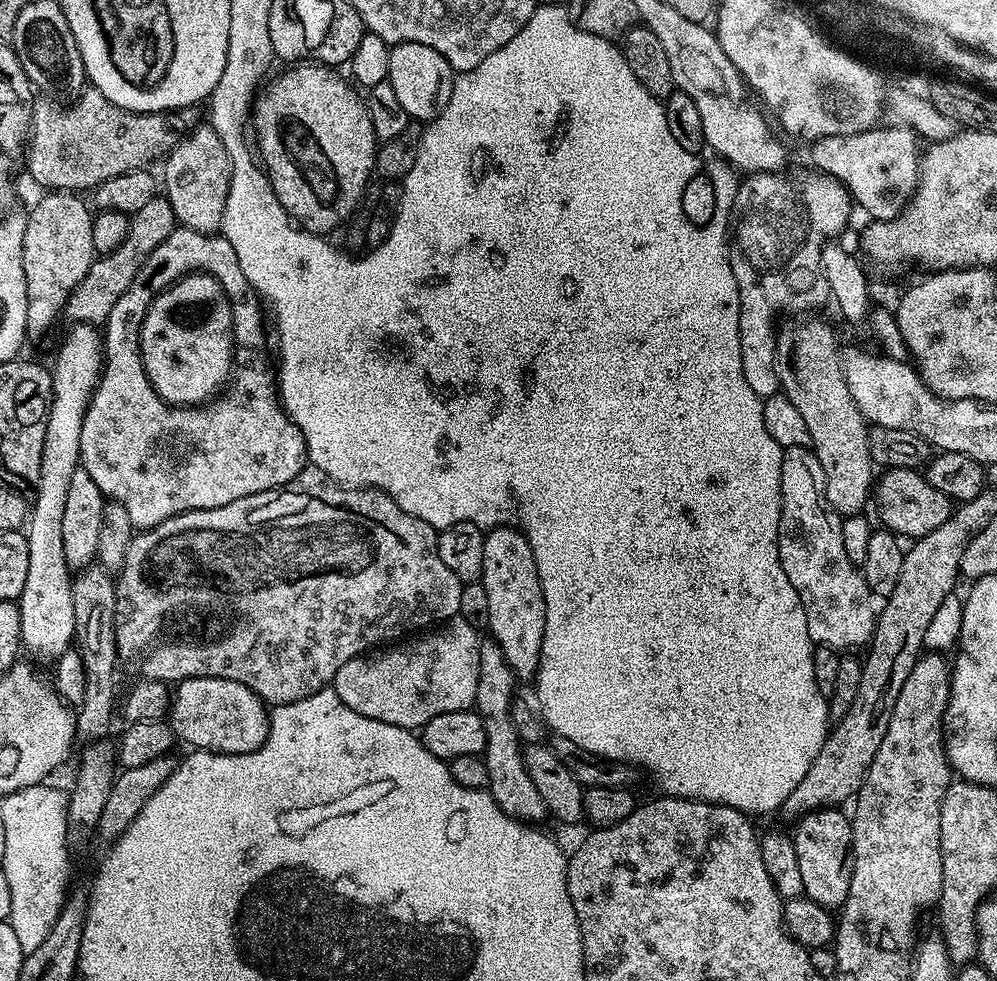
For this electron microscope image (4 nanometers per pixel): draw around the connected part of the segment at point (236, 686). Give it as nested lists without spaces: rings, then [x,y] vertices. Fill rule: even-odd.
[[[190,678],[179,681],[170,696],[166,713],[167,723],[172,725],[172,735],[177,741],[185,740],[193,749],[222,754],[250,754],[258,750],[268,737],[269,705],[254,690],[242,686],[242,682],[230,682],[226,678]]]

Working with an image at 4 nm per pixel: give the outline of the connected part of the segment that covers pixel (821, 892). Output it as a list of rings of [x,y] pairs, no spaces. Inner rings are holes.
[[[836,806],[817,808],[815,812],[799,817],[797,824],[800,825],[794,831],[804,895],[829,910],[844,907],[852,877],[852,822],[840,811]]]

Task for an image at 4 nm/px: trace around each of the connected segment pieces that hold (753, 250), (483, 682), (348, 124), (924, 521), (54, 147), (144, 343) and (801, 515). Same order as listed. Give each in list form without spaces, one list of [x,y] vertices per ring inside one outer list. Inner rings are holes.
[[[753,172],[743,177],[744,181],[740,184],[740,189],[736,192],[736,201],[733,202],[732,208],[736,211],[736,221],[732,224],[732,232],[730,228],[730,247],[727,249],[730,254],[730,266],[734,270],[734,278],[738,282],[738,294],[740,295],[740,341],[742,342],[742,370],[746,374],[746,383],[761,398],[766,396],[775,396],[779,393],[780,374],[776,366],[776,338],[778,335],[778,323],[776,324],[776,316],[780,316],[783,312],[792,312],[791,314],[808,314],[813,310],[820,310],[824,303],[829,303],[832,291],[828,285],[828,279],[822,275],[821,269],[818,267],[820,263],[820,250],[825,243],[831,241],[844,227],[848,224],[848,219],[852,216],[852,208],[854,209],[854,201],[848,195],[848,189],[833,176],[825,174],[811,174],[805,180],[787,180],[784,174],[780,172]]]
[[[491,638],[481,639],[478,650],[478,690],[474,708],[480,713],[486,726],[486,746],[482,755],[488,771],[487,791],[492,793],[502,811],[515,820],[540,822],[543,816],[549,815],[549,811],[546,802],[542,802],[542,794],[538,794],[534,778],[528,773],[526,748],[512,717],[512,701],[517,695],[516,684],[518,685],[518,677],[506,662],[502,646],[498,646],[498,642]]]
[[[300,62],[289,68],[292,69],[282,73],[255,97],[250,113],[251,127],[256,127],[254,144],[268,183],[289,217],[306,232],[328,234],[344,219],[347,221],[357,211],[356,203],[365,199],[365,189],[374,176],[378,141],[365,97],[347,79],[344,81],[335,67],[319,62]]]
[[[890,468],[883,473],[884,478],[879,479],[874,500],[880,503],[880,522],[883,527],[890,532],[895,532],[901,538],[919,538],[930,534],[930,530],[938,530],[938,526],[942,526],[953,514],[954,501],[946,494],[942,494],[942,490],[934,490],[934,486],[930,486],[927,475],[923,471],[914,468]]]
[[[91,86],[85,87],[73,99],[76,101],[69,108],[59,108],[48,100],[51,99],[40,98],[40,101],[34,104],[32,126],[26,141],[28,172],[44,187],[44,190],[81,190],[80,188],[95,190],[102,182],[118,174],[147,169],[151,160],[159,161],[202,120],[201,109],[196,106],[177,108],[165,113],[131,112],[122,106],[114,106],[114,102],[106,98],[106,94]]]
[[[189,273],[157,293],[143,318],[140,353],[148,380],[169,404],[196,406],[213,399],[229,381],[236,354],[232,307],[221,284],[208,273]]]
[[[807,448],[783,449],[780,479],[780,525],[778,558],[790,586],[806,610],[806,626],[813,645],[822,648],[860,648],[876,631],[877,605],[870,586],[857,565],[847,557],[842,544],[842,517],[828,507],[826,474],[815,451]]]

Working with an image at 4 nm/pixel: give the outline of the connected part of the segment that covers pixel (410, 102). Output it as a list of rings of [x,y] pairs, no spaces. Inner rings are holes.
[[[418,42],[393,44],[388,49],[390,54],[390,70],[388,81],[394,86],[394,94],[402,110],[413,121],[427,122],[433,120],[438,113],[450,102],[450,90],[454,90],[457,73],[452,71],[450,62],[438,54],[430,46],[422,46]]]

